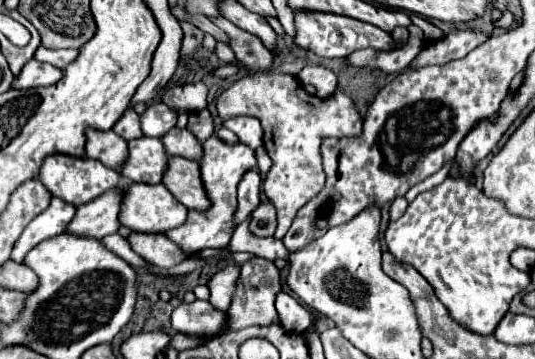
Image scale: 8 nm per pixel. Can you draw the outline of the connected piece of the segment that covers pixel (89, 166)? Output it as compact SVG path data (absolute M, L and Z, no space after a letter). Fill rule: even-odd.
M48 157L48 161L44 161L44 169L40 169L38 179L52 193L52 197L58 197L64 203L70 203L74 207L80 207L100 197L108 189L116 187L122 181L122 175L114 169L100 165L100 161L92 161L88 157L84 157L84 161L76 161L76 157Z

